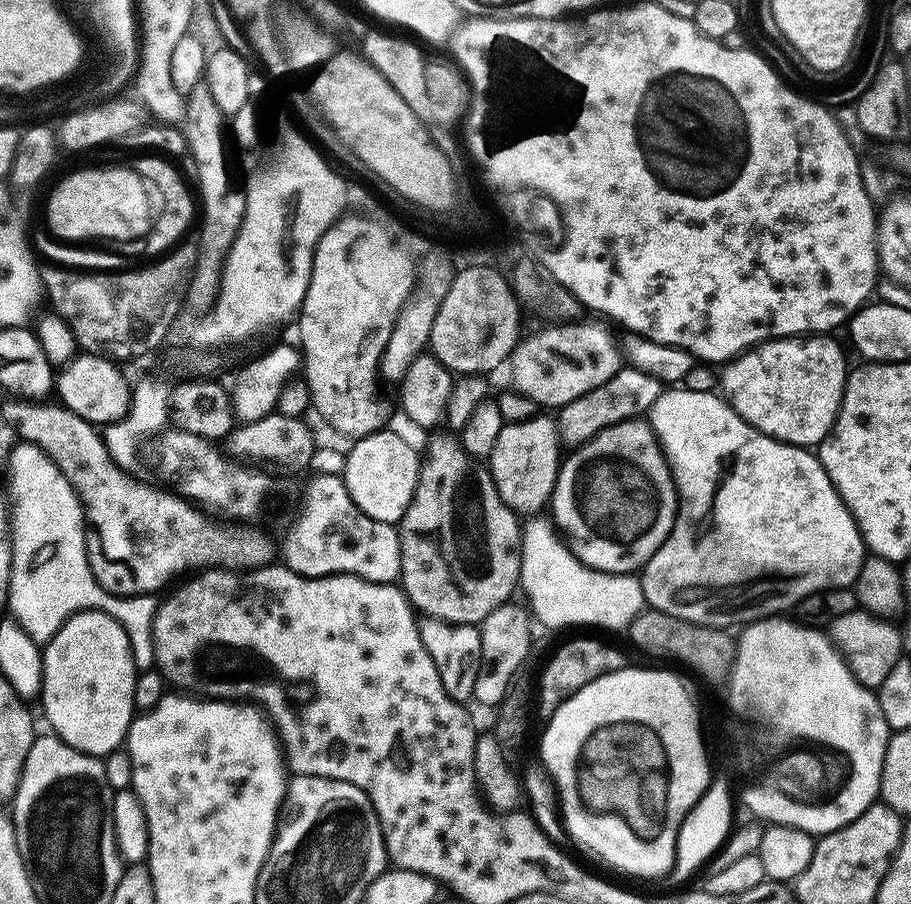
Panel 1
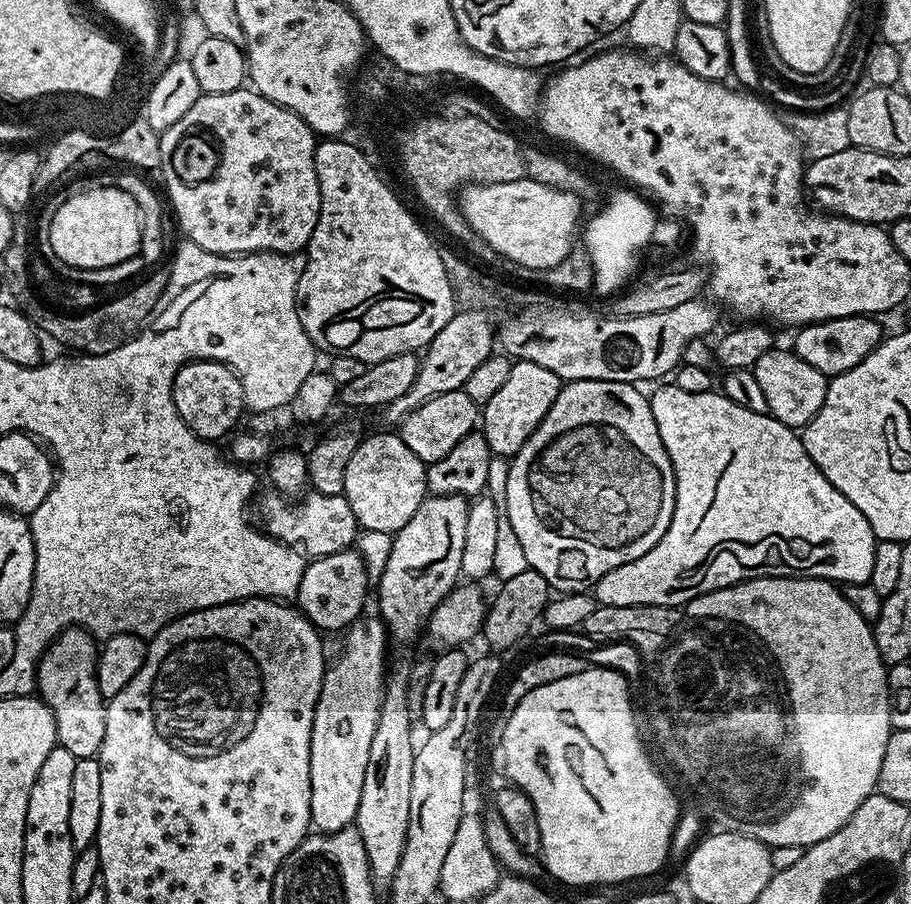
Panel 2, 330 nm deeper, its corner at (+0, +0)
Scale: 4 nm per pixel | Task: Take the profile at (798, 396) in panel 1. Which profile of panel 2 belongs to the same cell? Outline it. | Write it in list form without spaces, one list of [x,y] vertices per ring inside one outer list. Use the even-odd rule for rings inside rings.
[[[773,350],[762,354],[762,358],[758,358],[754,371],[758,378],[758,387],[766,397],[768,412],[775,420],[782,421],[793,430],[803,429],[805,424],[809,424],[824,404],[829,377],[814,370],[810,362],[798,358],[795,351]]]

